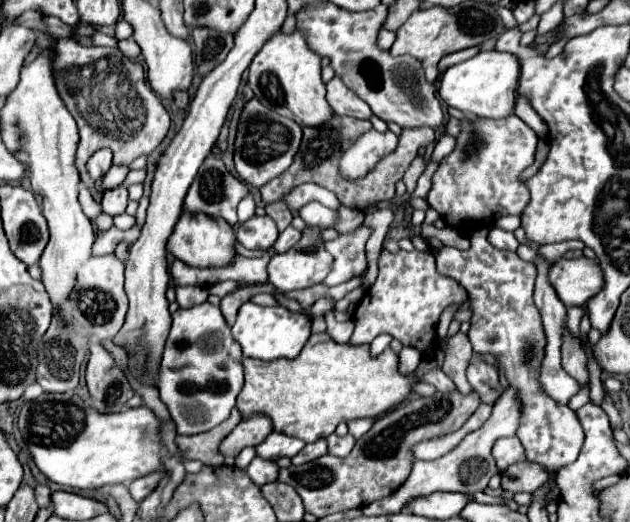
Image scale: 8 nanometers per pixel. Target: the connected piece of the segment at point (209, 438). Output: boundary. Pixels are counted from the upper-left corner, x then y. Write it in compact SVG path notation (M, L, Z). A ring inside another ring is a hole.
M232 409L230 417L220 423L218 427L214 427L212 431L200 433L200 435L190 435L190 437L176 437L176 445L182 449L182 455L186 459L198 459L204 465L222 465L224 463L224 455L220 455L218 447L222 443L222 439L242 421L242 413L238 409Z

